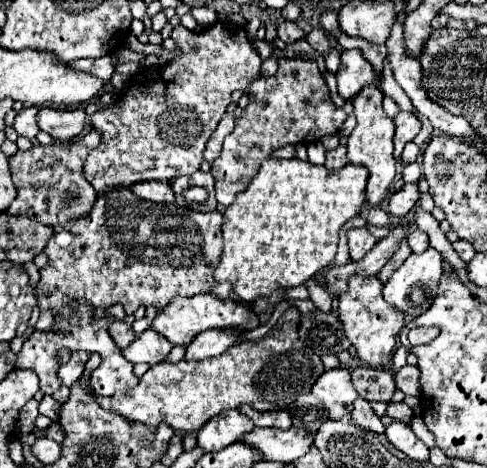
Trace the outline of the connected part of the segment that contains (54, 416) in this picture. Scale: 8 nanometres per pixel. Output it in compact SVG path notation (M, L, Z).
M45 394L39 404L39 413L47 416L51 421L55 422L59 419L58 404L51 395Z

